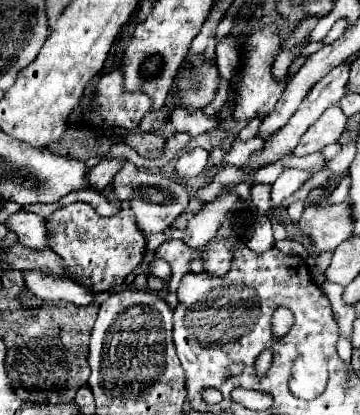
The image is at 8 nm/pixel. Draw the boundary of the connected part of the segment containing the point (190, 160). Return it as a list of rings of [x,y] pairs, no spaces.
[[[203,148],[183,152],[177,160],[177,176],[181,176],[181,178],[197,176],[205,168],[207,158],[209,158],[209,152],[203,150]]]

